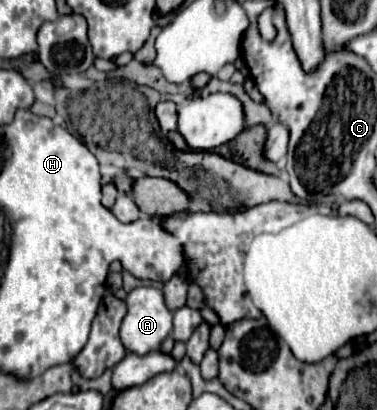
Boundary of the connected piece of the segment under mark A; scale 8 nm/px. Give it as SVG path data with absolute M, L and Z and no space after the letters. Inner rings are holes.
M141 286L141 288L135 288L133 292L129 292L125 302L129 308L129 312L121 324L121 342L123 342L125 350L135 352L139 356L149 354L151 350L159 350L163 340L173 330L173 322L171 322L173 314L167 310L167 306L163 302L163 292L157 288L151 288L151 286Z

